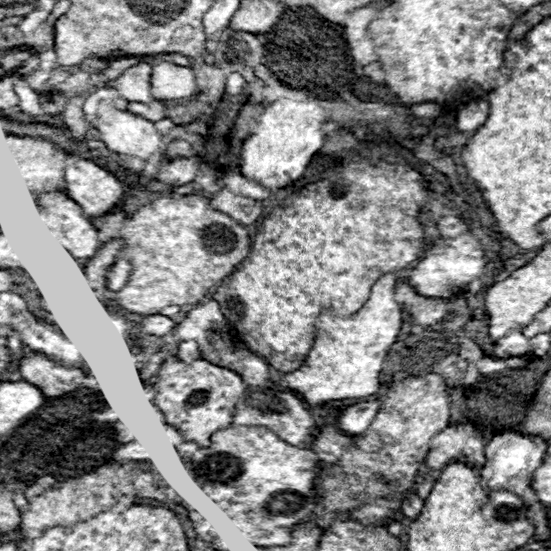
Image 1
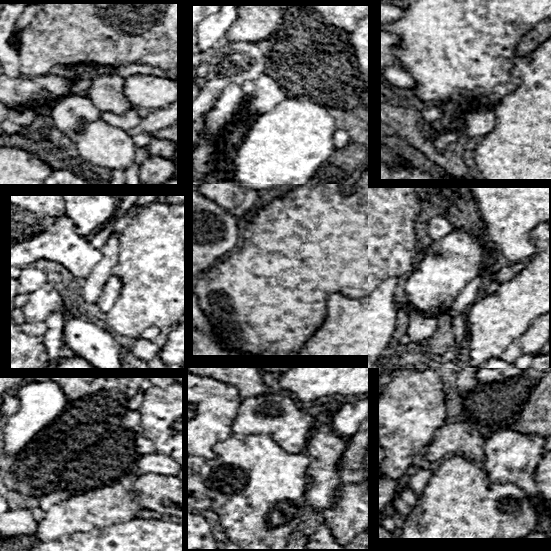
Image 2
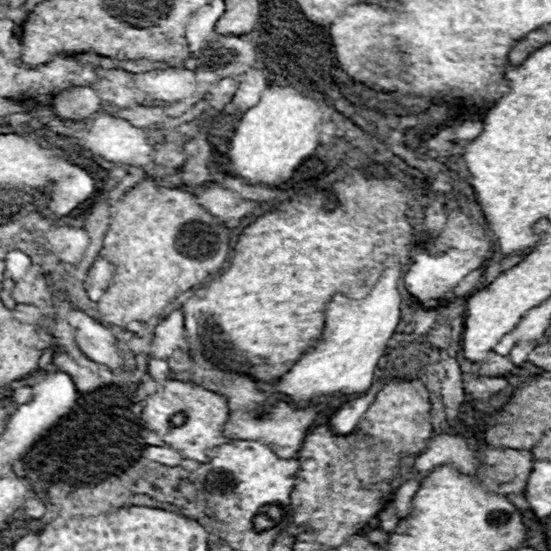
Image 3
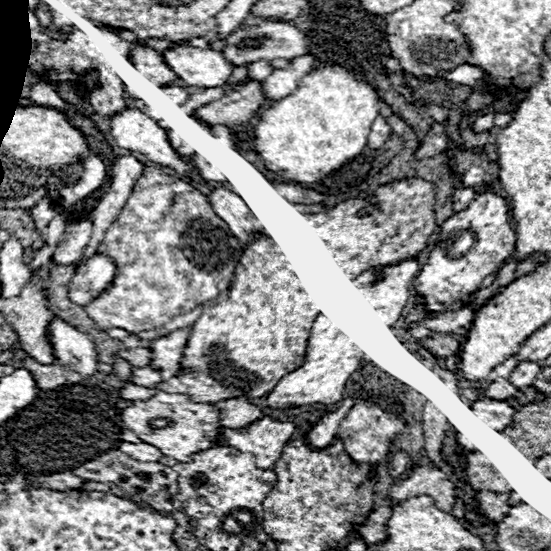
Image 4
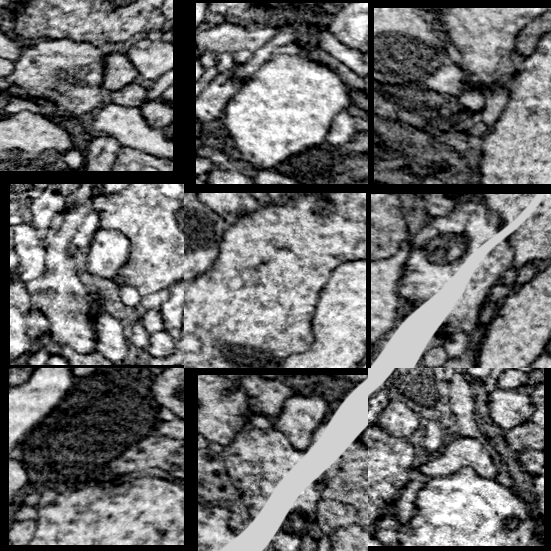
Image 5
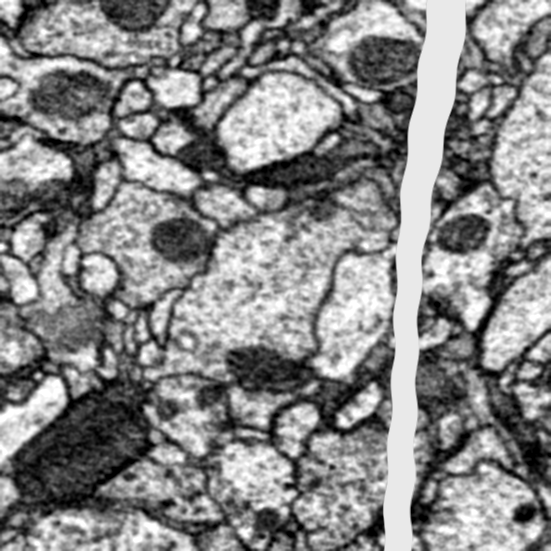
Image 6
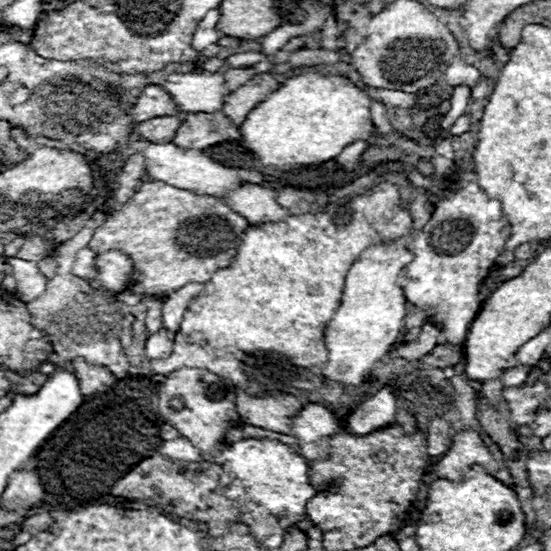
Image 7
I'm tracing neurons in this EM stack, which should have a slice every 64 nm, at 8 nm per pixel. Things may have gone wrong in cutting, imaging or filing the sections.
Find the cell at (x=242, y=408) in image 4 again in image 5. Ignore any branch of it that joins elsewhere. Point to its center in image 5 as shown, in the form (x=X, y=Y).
(x=266, y=397)

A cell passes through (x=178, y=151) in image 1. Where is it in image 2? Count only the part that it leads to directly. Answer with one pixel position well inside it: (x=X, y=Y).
(x=158, y=148)

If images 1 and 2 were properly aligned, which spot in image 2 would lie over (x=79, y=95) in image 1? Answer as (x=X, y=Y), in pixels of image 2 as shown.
(x=49, y=105)

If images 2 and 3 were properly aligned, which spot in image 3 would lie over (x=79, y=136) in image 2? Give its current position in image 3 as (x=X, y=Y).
(x=78, y=125)

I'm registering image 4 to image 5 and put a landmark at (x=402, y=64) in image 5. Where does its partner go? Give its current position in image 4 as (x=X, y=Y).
(x=442, y=61)

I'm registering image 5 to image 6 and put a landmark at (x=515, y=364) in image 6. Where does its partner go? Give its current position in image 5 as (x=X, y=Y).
(x=501, y=370)

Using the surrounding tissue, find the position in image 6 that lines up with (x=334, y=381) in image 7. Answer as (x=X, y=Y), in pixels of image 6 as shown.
(x=325, y=374)

